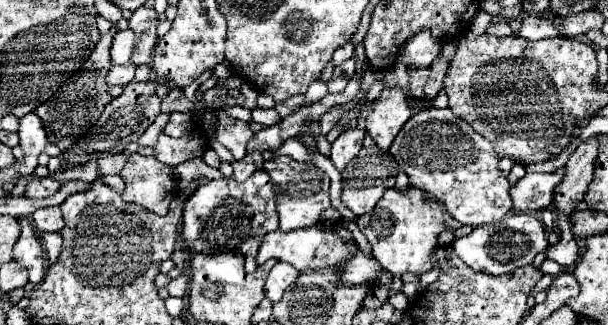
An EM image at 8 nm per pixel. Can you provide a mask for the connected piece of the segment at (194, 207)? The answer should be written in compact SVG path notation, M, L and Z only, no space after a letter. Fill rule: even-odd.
M258 169L244 183L236 183L232 177L222 177L200 185L186 201L182 223L182 241L192 253L240 251L246 257L246 271L252 273L258 267L256 253L264 235L278 229L276 191L270 183L270 175L264 169Z

